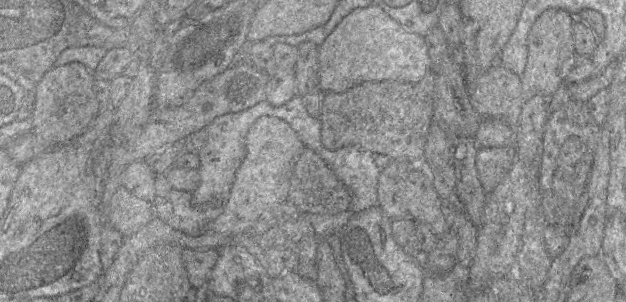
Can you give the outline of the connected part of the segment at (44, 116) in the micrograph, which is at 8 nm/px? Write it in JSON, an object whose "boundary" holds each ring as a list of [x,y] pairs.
{"boundary":[[[79,62],[52,67],[36,83],[33,130],[45,140],[63,144],[82,133],[101,110],[93,91],[94,72]]]}

